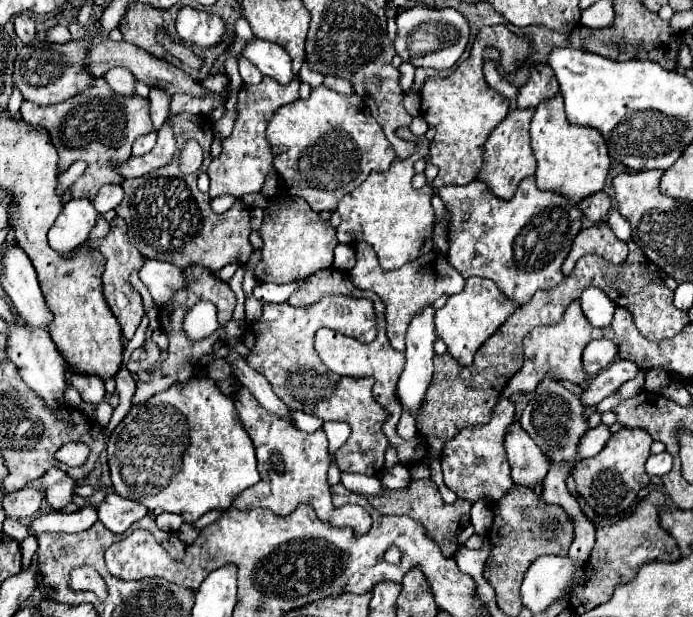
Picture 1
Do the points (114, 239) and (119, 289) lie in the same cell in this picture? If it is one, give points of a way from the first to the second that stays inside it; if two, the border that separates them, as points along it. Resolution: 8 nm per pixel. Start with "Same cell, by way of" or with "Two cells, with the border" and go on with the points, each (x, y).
Same cell, by way of (114, 263)

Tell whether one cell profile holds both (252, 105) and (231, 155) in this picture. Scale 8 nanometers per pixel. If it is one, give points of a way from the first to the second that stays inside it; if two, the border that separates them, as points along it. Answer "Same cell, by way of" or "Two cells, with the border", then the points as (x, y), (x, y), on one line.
Same cell, by way of (249, 137), (241, 139)

